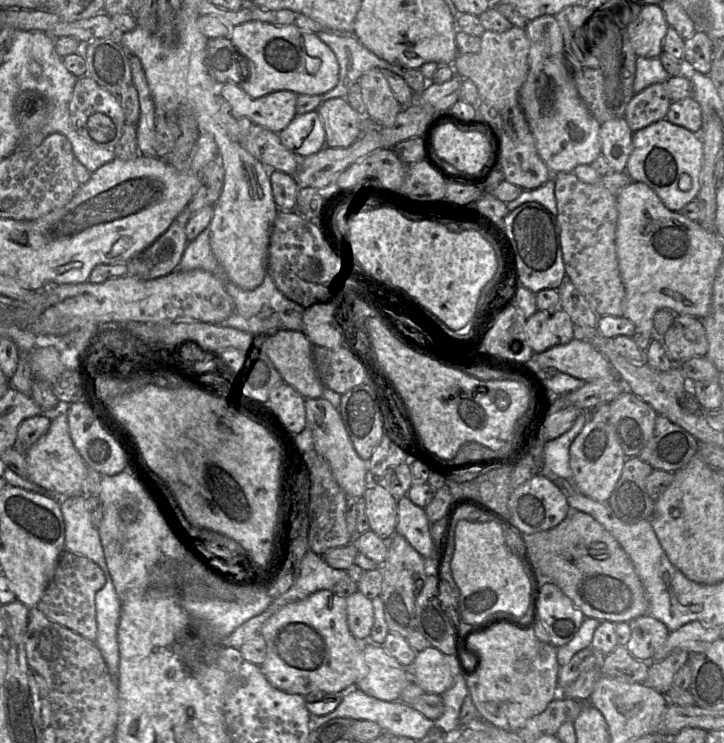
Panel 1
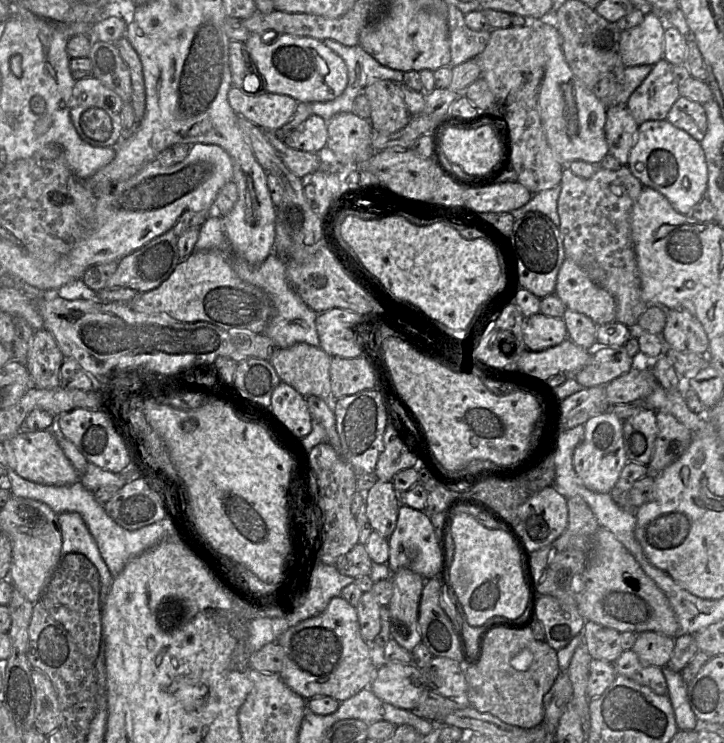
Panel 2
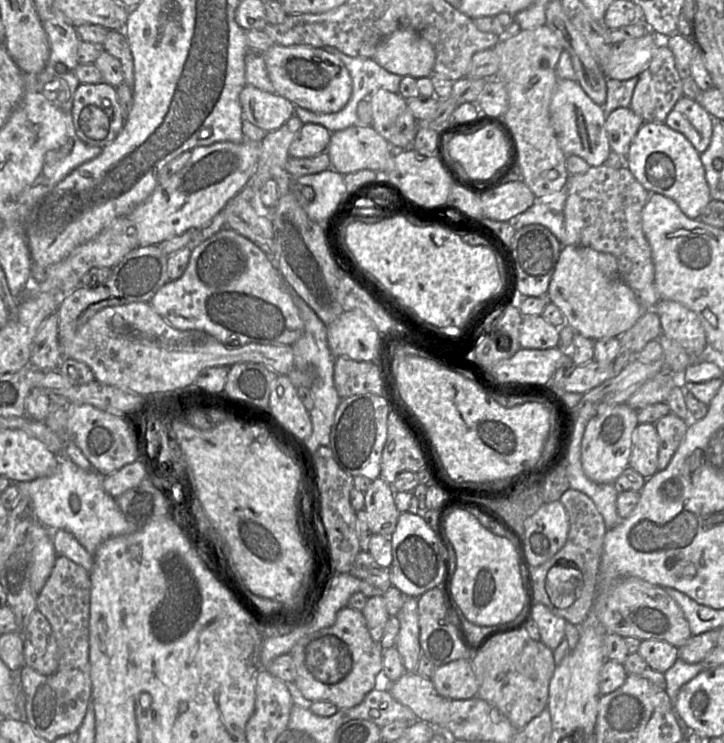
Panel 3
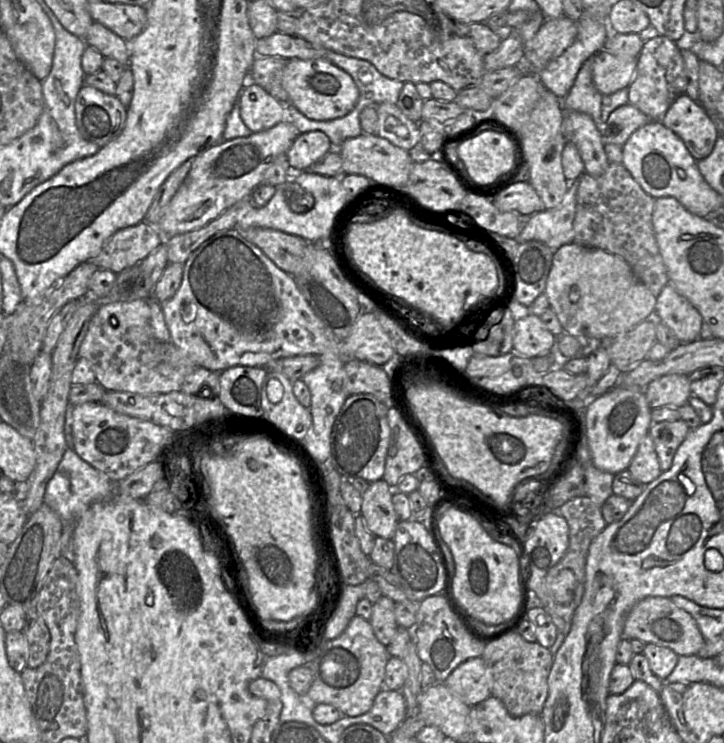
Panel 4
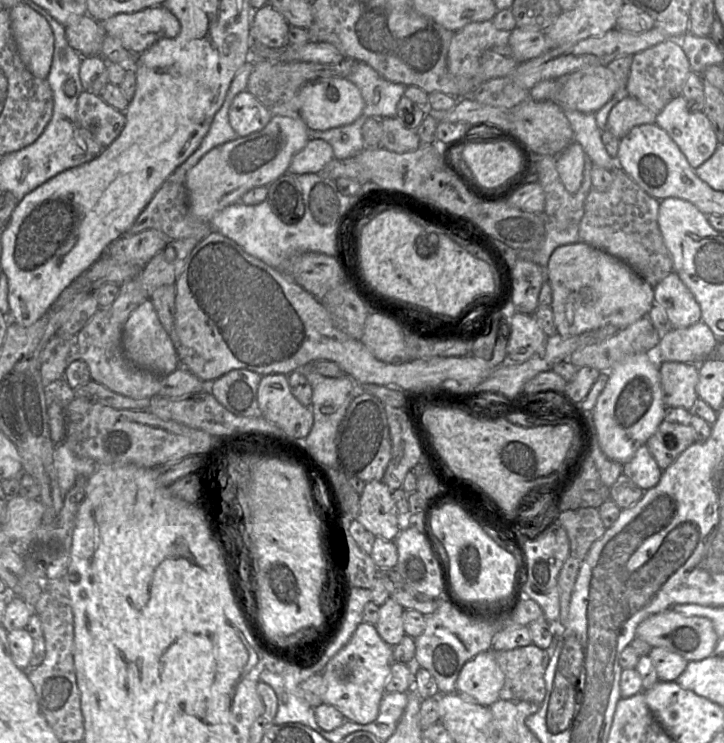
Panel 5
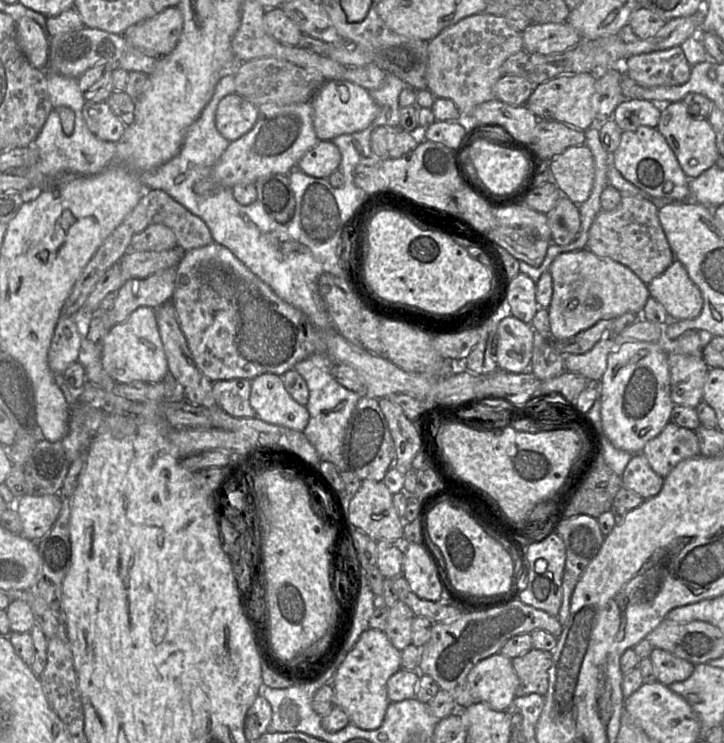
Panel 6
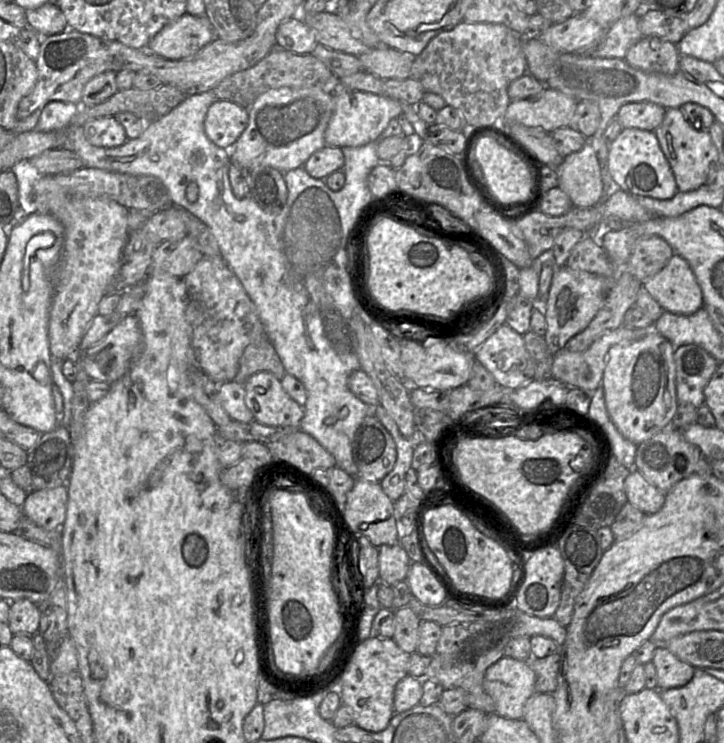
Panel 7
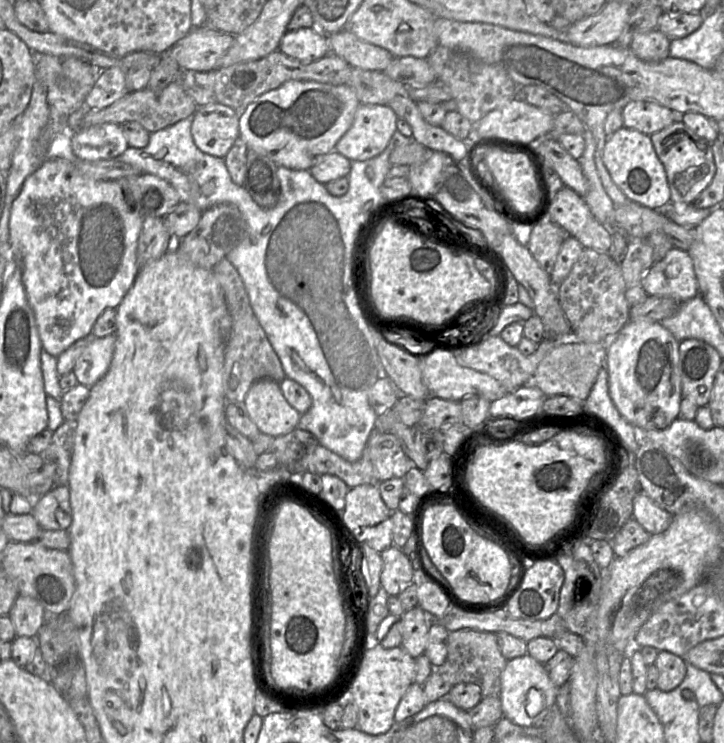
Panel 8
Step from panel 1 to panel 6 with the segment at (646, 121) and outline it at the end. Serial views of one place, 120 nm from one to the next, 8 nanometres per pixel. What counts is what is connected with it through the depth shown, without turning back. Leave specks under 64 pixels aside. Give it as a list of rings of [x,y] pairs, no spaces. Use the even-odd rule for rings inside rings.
[[[681,46],[632,55],[619,67],[643,87],[680,86],[691,74],[691,66]]]

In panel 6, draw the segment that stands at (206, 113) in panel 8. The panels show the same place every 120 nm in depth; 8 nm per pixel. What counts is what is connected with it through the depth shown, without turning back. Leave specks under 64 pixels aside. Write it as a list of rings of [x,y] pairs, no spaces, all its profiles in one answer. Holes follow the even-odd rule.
[[[237,93],[225,96],[217,105],[215,125],[219,133],[232,142],[246,134],[255,124],[258,107]]]

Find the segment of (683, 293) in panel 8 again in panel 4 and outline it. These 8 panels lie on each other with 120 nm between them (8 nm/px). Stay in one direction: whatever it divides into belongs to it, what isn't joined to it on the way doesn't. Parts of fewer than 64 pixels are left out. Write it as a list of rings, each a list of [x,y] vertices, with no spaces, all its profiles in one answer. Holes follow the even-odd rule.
[[[669,283],[657,296],[655,319],[668,326],[680,343],[696,341],[703,324],[699,311]]]

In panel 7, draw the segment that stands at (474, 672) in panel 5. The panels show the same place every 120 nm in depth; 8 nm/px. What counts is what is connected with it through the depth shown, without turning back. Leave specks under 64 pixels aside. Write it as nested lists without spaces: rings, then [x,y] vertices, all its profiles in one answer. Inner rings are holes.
[[[504,656],[486,670],[483,687],[492,698],[499,716],[519,720],[523,718],[526,702],[535,694],[535,673],[529,661]]]

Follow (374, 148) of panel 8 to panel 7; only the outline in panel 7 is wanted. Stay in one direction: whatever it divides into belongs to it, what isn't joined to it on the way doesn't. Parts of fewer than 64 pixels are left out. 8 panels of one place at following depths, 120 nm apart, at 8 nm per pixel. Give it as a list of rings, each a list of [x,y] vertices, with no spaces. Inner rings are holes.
[[[340,79],[339,88],[332,95],[334,96],[334,111],[324,133],[327,146],[359,147],[379,141],[379,136],[389,122],[402,114],[402,104],[399,101],[386,95],[348,89],[341,84]]]

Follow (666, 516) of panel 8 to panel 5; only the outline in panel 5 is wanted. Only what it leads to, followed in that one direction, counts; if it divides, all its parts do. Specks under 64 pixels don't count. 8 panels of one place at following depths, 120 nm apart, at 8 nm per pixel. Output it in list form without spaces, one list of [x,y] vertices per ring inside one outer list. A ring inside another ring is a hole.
[[[644,444],[630,460],[623,464],[623,474],[646,491],[658,484],[662,476],[662,470],[646,444]]]

